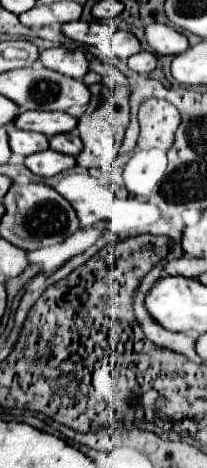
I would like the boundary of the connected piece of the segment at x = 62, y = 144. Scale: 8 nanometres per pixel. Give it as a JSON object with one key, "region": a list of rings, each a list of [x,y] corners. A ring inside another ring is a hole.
{"region":[[[63,132],[63,134],[55,134],[49,138],[49,148],[61,152],[61,154],[71,154],[77,156],[83,148],[81,138],[75,132]]]}

